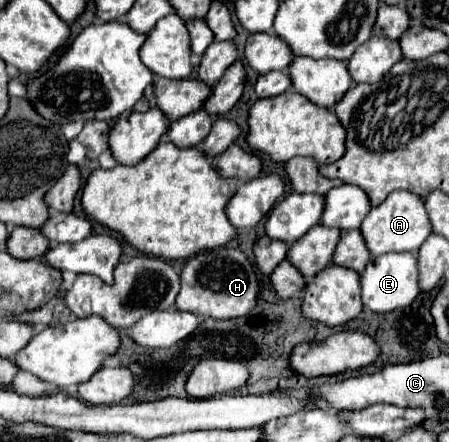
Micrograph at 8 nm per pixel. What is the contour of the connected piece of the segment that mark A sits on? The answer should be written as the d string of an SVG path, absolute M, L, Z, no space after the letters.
M392 192L380 206L372 208L360 226L366 246L372 256L380 256L386 252L416 252L422 242L432 234L432 224L424 206L424 200L412 192Z

